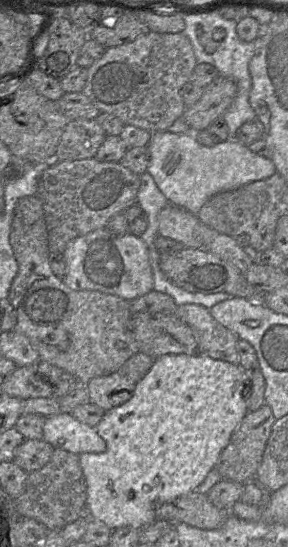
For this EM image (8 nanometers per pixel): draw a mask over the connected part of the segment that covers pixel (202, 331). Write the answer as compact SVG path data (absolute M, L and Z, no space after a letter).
M183 304L176 306L173 314L197 333L200 354L231 364L239 364L236 351L239 338L217 322L208 308L197 304Z

